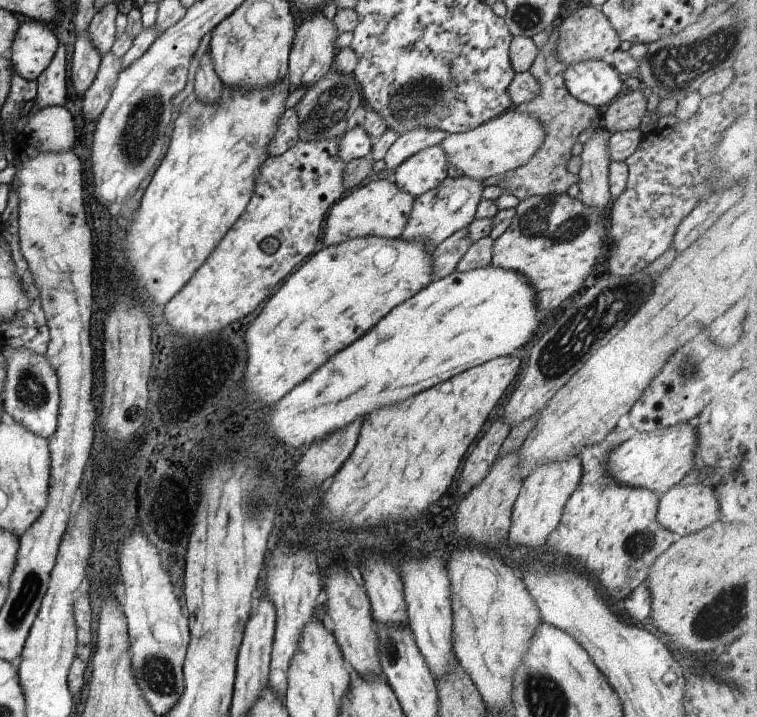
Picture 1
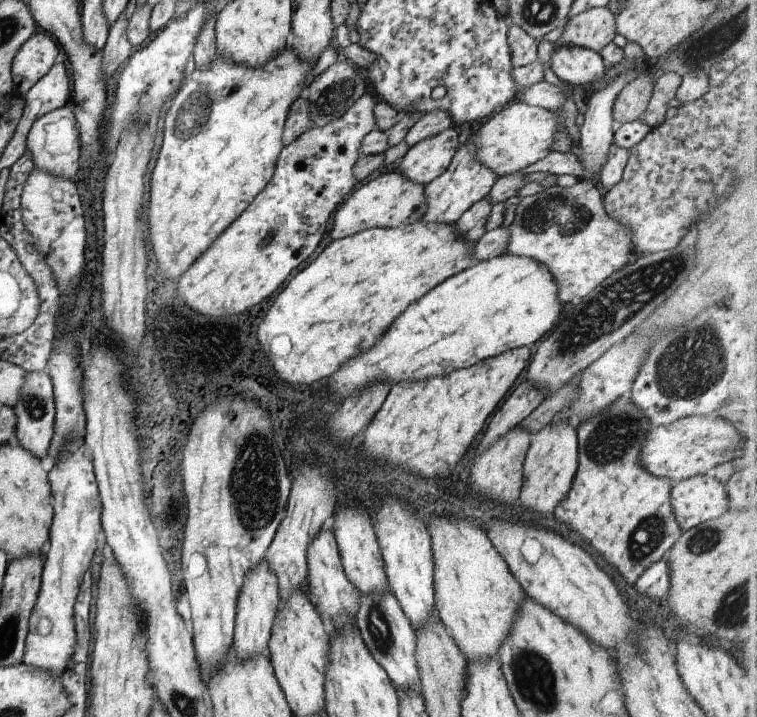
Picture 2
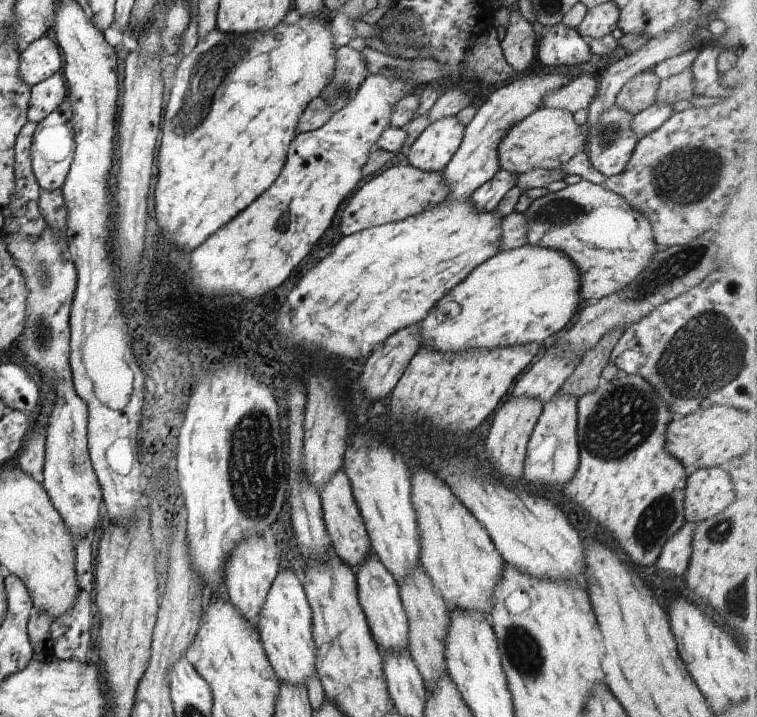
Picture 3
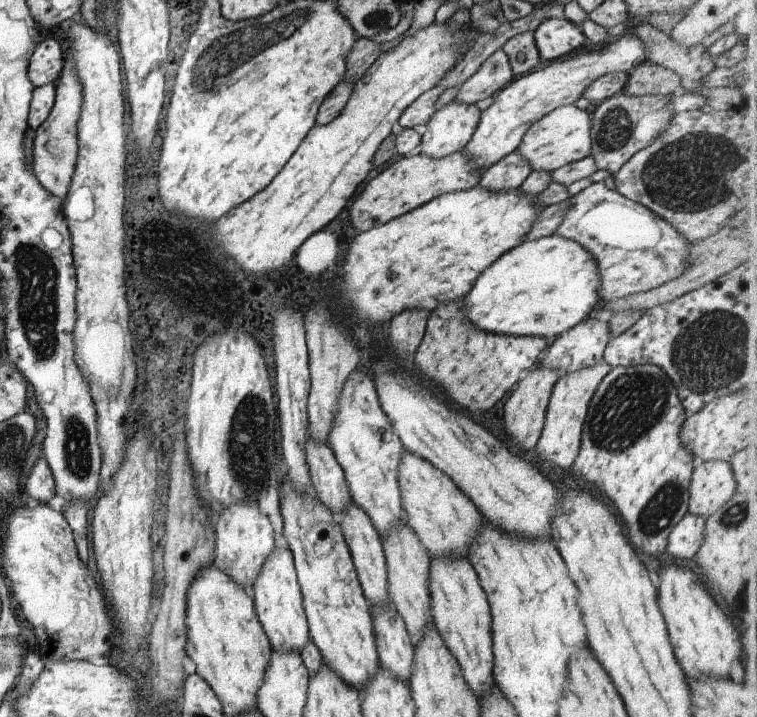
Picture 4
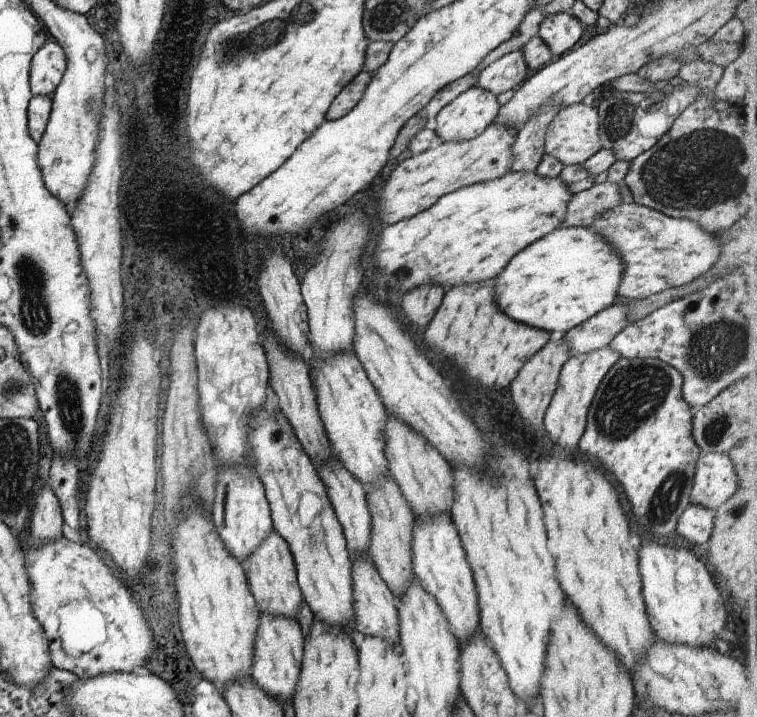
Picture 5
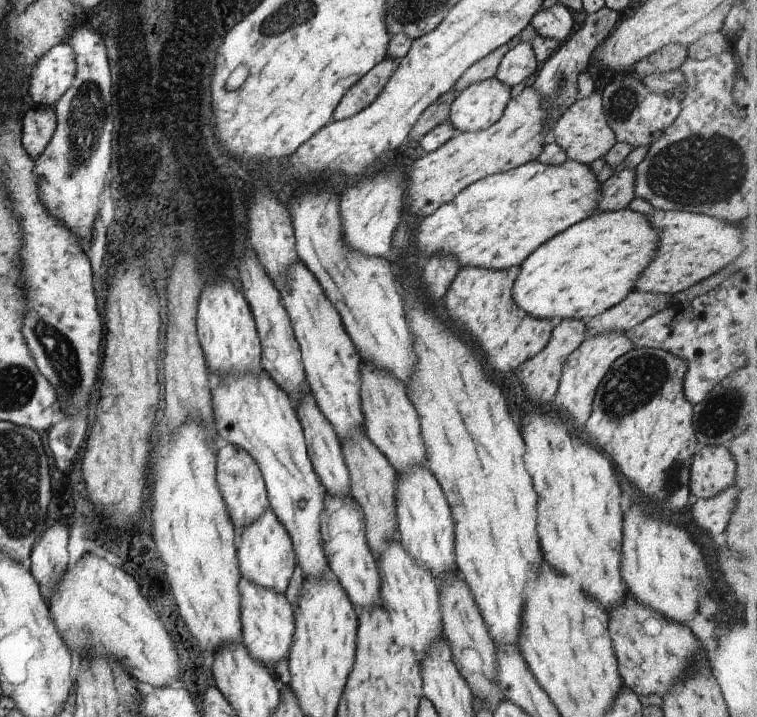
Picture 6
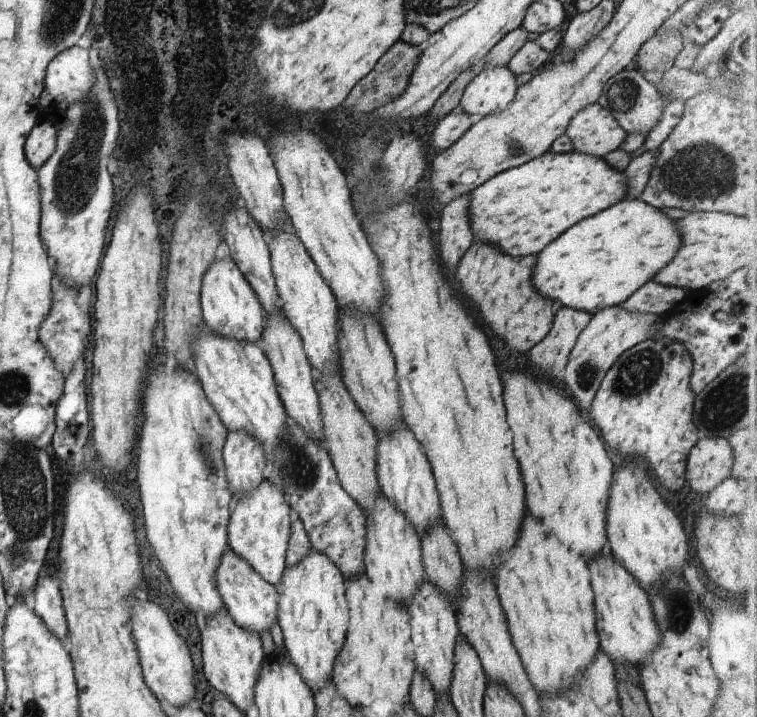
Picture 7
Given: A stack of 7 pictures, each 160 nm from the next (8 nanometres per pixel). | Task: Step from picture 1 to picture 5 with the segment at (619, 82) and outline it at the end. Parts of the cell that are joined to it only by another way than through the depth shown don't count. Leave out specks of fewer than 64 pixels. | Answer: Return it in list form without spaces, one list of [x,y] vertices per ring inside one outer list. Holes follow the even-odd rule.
[[[565,11],[546,15],[538,32],[539,37],[557,58],[564,52],[572,50],[582,38],[582,34],[584,34],[584,28],[580,26],[580,21],[573,14]]]

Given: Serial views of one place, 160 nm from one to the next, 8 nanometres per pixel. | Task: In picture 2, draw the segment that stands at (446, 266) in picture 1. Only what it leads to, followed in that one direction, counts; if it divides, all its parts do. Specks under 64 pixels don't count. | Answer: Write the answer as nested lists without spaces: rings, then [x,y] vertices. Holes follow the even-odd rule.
[[[488,194],[462,213],[455,225],[464,240],[476,242],[485,233],[485,224],[493,206]]]

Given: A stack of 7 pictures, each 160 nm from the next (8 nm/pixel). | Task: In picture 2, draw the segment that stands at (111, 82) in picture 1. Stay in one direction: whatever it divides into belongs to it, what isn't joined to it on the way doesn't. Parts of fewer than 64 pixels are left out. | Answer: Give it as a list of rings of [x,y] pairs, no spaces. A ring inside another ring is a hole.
[[[124,10],[109,28],[106,44],[102,48],[103,71],[106,79],[110,78],[118,66],[134,52],[127,37],[128,23]]]

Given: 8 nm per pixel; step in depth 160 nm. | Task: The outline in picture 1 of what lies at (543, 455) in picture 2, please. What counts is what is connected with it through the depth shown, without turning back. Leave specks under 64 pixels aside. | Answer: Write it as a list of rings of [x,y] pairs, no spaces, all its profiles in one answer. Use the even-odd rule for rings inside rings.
[[[579,455],[565,461],[544,461],[534,467],[522,481],[518,496],[513,504],[509,542],[538,548],[547,542],[550,533],[557,528],[564,507],[570,495],[576,490],[582,478],[582,465]]]

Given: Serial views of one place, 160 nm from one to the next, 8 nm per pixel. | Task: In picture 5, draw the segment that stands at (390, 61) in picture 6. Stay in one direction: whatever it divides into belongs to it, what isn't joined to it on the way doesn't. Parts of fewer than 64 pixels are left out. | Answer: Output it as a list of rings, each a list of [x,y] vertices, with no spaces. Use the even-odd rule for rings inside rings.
[[[360,71],[332,101],[327,112],[326,121],[333,121],[346,116],[360,102],[366,87],[372,80],[374,73]]]

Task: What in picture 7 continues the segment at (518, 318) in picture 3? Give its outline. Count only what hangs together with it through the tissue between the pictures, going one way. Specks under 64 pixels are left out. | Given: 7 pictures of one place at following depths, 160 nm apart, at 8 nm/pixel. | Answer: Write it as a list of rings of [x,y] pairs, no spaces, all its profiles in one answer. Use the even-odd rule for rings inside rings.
[[[626,198],[604,209],[602,212],[598,212],[598,214],[594,216],[581,220],[548,244],[548,246],[537,255],[537,263],[533,270],[533,285],[540,294],[543,294],[547,299],[552,300],[552,302],[558,301],[560,305],[585,310],[590,314],[594,314],[597,310],[622,305],[623,302],[627,298],[630,298],[641,286],[644,286],[648,281],[652,281],[658,271],[661,271],[666,265],[670,264],[671,260],[674,260],[678,249],[681,248],[681,244],[681,232],[675,220],[671,220],[661,209],[654,208],[652,205],[645,203],[641,198]]]

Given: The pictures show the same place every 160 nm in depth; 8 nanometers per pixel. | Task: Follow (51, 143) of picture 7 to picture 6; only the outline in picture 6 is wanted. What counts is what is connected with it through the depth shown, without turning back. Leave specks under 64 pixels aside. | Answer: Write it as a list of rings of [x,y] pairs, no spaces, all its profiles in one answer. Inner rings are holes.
[[[32,106],[22,120],[21,143],[35,160],[44,152],[57,125],[57,116],[53,107]]]

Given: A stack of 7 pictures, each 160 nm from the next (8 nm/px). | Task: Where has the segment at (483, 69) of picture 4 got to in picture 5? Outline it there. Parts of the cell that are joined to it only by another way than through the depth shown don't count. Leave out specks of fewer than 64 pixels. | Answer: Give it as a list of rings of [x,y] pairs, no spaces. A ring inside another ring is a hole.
[[[512,51],[481,70],[477,85],[498,96],[502,92],[517,89],[530,74],[523,52]]]

